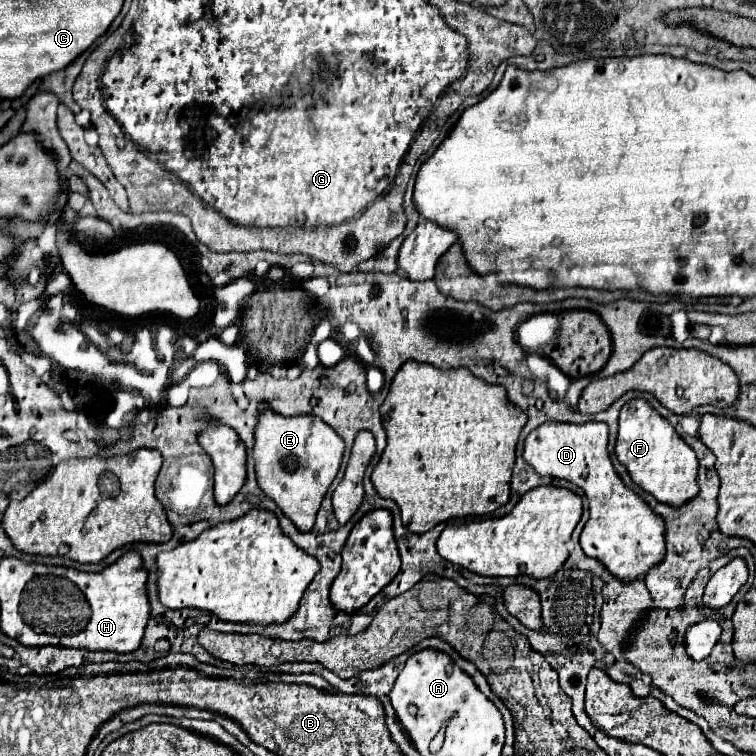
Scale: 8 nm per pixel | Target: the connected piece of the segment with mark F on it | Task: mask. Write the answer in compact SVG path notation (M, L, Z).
M642 398L630 400L620 410L616 456L620 464L626 466L630 478L662 504L680 508L700 492L696 482L698 458L694 450L676 434L674 426L666 418Z

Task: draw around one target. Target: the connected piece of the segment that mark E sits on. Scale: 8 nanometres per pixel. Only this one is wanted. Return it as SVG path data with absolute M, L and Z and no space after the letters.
M268 408L260 412L254 446L258 484L300 532L312 530L322 498L340 470L344 448L344 440L312 414L284 418Z

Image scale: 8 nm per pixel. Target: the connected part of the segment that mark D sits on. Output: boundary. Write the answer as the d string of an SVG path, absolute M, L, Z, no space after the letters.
M544 422L540 428L532 430L526 436L524 444L524 460L538 472L552 478L562 478L586 492L590 502L590 520L586 522L580 534L580 546L586 556L596 558L604 564L604 568L616 576L618 580L632 582L644 578L660 560L666 556L666 540L664 540L664 520L652 512L652 508L630 488L624 486L620 476L614 472L608 454L608 426L600 422L586 424L562 424L562 422Z

